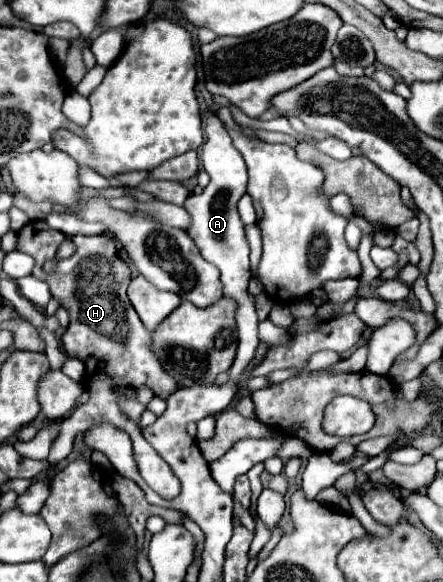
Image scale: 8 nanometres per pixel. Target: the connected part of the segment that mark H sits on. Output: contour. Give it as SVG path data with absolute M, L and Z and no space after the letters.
M30 221L26 227L20 229L18 237L20 237L18 251L28 253L36 259L32 275L48 283L52 297L56 297L70 315L70 325L60 341L62 341L62 349L70 357L80 359L84 363L86 373L84 373L82 385L90 395L86 403L78 405L68 417L62 419L60 433L50 447L48 461L58 463L60 459L64 459L72 451L72 441L80 431L86 431L92 425L106 421L126 431L132 437L136 463L144 481L160 497L174 499L180 493L178 477L174 477L174 473L158 457L158 453L150 445L146 445L146 439L142 437L140 427L136 427L134 421L120 409L122 389L138 391L140 387L148 387L154 391L156 397L168 399L178 389L178 383L174 377L170 377L170 373L164 371L162 359L152 349L152 333L142 325L140 317L136 315L134 307L126 297L126 289L132 275L128 265L116 255L114 241L106 235L96 235L96 237L78 235L74 237L74 245L76 245L74 255L58 261L58 273L46 275L42 271L42 263L46 259L56 257L56 251L66 237L50 229L44 221Z

